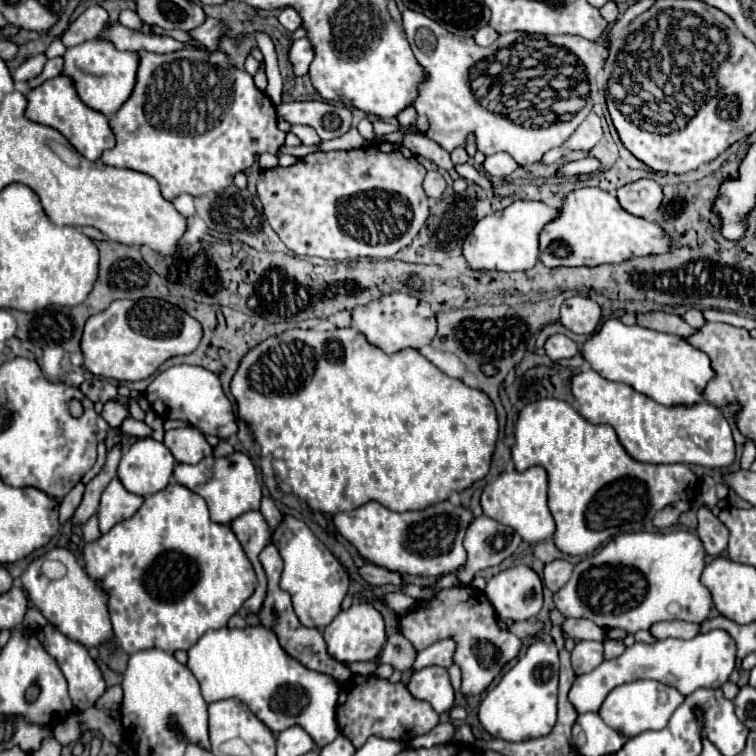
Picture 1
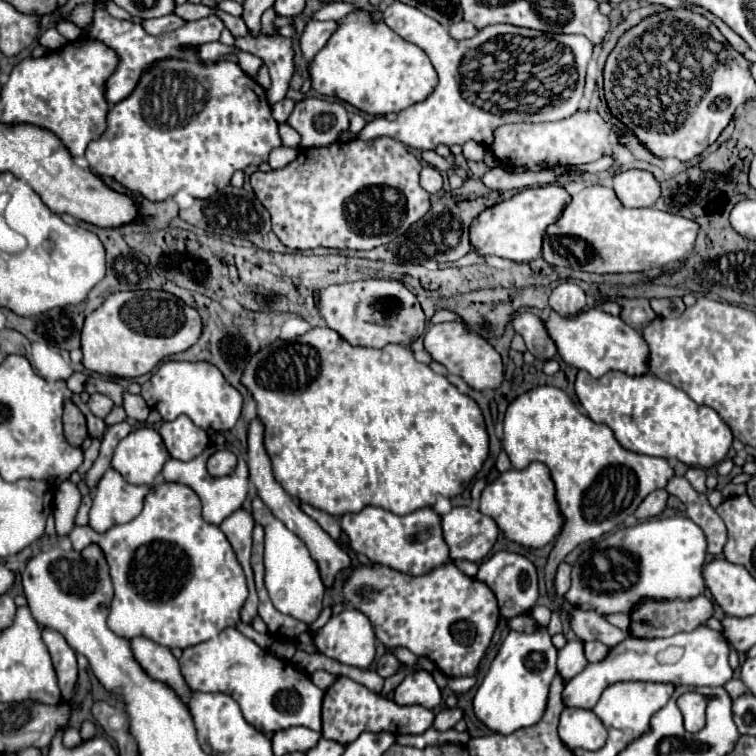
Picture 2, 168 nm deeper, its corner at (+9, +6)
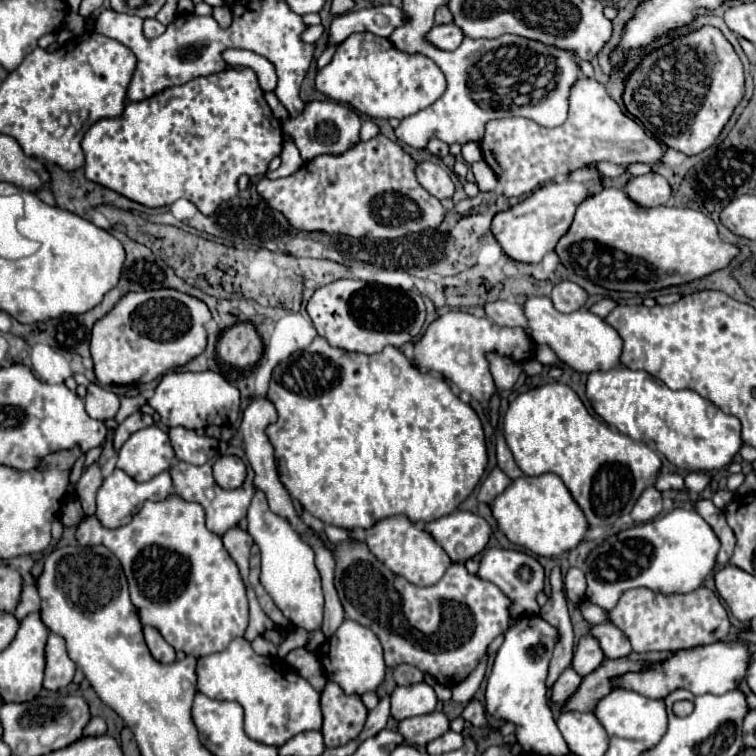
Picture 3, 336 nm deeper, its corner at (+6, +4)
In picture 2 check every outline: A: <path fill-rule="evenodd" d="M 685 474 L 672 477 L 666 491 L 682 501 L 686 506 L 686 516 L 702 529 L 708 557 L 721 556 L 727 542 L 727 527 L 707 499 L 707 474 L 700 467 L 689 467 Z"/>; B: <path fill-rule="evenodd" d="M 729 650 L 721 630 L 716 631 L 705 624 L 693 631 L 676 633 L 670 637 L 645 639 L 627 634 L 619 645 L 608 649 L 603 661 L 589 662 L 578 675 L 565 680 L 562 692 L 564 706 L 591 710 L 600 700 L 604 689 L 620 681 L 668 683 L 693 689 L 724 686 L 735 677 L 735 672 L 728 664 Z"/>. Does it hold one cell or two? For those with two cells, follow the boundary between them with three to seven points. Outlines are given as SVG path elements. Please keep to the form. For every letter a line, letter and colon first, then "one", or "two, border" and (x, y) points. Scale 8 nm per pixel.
A: two, border (685, 476), (686, 480), (696, 490), (706, 494)
B: one

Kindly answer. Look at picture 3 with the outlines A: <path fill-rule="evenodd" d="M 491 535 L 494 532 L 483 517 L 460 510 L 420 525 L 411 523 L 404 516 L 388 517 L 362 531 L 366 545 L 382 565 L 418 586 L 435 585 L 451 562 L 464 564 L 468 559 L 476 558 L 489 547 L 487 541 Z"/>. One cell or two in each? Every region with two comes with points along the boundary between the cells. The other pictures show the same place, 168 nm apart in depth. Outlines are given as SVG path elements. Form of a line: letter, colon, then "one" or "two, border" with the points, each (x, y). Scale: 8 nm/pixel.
A: two, border (419, 525), (437, 543), (452, 561)

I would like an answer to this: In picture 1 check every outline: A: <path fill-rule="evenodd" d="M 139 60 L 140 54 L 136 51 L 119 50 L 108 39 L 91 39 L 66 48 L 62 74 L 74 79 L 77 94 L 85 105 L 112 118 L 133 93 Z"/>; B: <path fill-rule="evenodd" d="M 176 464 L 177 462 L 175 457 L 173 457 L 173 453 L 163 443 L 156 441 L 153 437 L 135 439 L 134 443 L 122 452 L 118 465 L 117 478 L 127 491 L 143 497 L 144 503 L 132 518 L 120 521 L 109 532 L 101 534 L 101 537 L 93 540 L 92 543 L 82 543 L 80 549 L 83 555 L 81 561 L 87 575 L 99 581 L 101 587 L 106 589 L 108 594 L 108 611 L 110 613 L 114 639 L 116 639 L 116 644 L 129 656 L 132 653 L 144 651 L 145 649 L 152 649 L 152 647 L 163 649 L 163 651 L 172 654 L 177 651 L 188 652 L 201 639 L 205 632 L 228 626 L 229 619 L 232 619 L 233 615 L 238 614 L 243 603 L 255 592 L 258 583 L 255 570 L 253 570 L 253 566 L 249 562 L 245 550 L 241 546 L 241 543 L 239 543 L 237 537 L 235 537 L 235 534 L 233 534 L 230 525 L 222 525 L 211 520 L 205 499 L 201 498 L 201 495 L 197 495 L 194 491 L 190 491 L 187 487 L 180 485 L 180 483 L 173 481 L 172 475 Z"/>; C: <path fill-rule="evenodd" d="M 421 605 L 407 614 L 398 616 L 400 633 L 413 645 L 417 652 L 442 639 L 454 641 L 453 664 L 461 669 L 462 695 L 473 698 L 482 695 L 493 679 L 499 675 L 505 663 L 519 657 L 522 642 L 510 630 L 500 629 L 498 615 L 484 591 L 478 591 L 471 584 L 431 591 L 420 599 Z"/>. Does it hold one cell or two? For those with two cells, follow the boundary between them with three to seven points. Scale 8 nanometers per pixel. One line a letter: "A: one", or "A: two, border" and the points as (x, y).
A: one
B: two, border (172, 481), (162, 489), (143, 497)
C: one

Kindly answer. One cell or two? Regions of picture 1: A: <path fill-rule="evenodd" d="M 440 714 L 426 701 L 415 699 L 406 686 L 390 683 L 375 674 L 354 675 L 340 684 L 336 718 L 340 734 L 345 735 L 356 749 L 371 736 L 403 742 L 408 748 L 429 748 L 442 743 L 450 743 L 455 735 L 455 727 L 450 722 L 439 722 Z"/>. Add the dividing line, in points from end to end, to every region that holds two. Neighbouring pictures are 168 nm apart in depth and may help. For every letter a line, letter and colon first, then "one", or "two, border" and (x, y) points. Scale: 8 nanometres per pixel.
A: two, border (439, 723), (425, 734), (415, 736), (407, 745)

